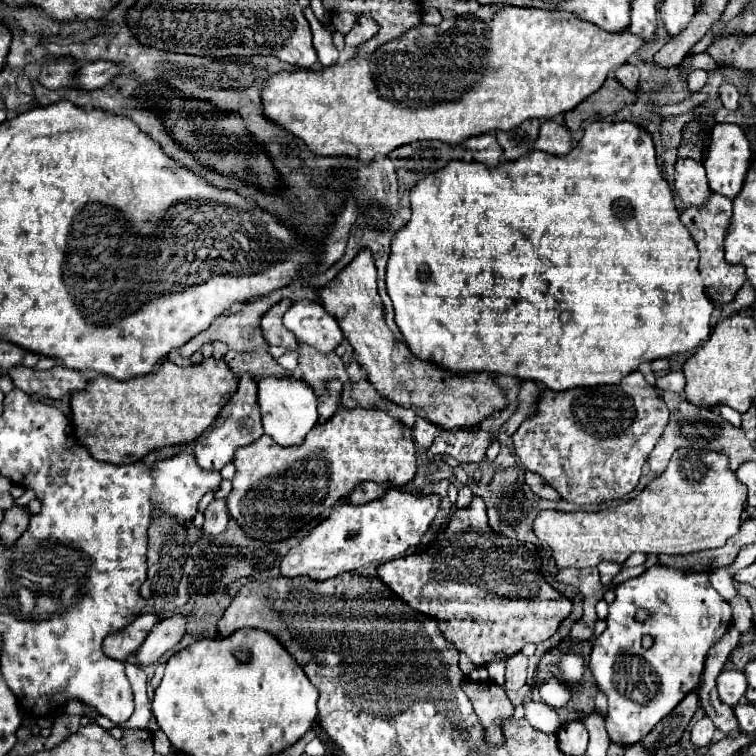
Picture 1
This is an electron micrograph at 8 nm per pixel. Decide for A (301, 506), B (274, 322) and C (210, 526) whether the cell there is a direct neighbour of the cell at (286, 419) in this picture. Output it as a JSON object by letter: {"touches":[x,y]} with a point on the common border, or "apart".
{"A":{"touches":[291,445]},"B":"apart","C":"apart"}

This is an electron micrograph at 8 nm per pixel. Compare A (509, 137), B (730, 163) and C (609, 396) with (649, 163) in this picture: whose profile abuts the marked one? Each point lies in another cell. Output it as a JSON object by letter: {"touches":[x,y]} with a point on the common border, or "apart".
{"A":{"touches":[518,158]},"B":"apart","C":{"touches":[589,386]}}

